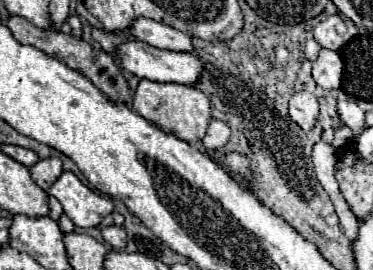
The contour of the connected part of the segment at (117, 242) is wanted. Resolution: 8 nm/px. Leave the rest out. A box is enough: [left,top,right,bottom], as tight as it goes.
[102,226,126,250]

